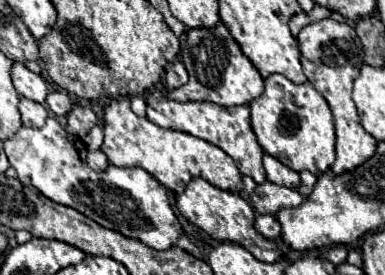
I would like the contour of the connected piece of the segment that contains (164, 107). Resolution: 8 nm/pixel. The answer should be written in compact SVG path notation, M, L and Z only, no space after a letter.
M151 91L147 97L147 119L153 121L159 127L165 129L175 129L175 131L183 131L189 135L195 135L199 139L205 139L217 147L221 147L229 157L233 157L233 161L237 163L237 169L243 175L253 177L257 183L265 183L265 169L261 163L263 157L263 149L257 143L257 137L251 129L251 121L249 121L249 107L241 105L241 107L221 107L215 105L211 101L187 101L187 103L179 103L167 97L165 91Z

